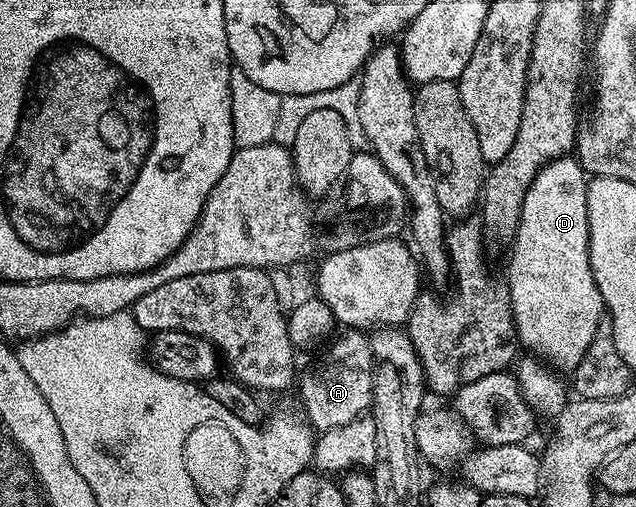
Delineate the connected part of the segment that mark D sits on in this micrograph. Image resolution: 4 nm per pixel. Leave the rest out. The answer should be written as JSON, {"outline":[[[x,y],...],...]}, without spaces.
{"outline":[[[563,156],[555,162],[549,162],[542,171],[532,180],[532,188],[528,188],[528,196],[524,196],[524,208],[520,212],[520,224],[518,231],[514,233],[510,250],[510,267],[504,274],[505,281],[510,288],[511,310],[514,313],[515,332],[517,334],[517,345],[523,351],[537,356],[543,362],[554,367],[559,372],[573,372],[584,360],[584,352],[588,352],[588,344],[592,344],[592,336],[596,336],[598,326],[604,320],[604,307],[600,288],[596,288],[596,280],[592,276],[592,264],[590,263],[590,245],[588,244],[588,196],[586,195],[586,183],[588,175],[578,163],[577,157]]]}

